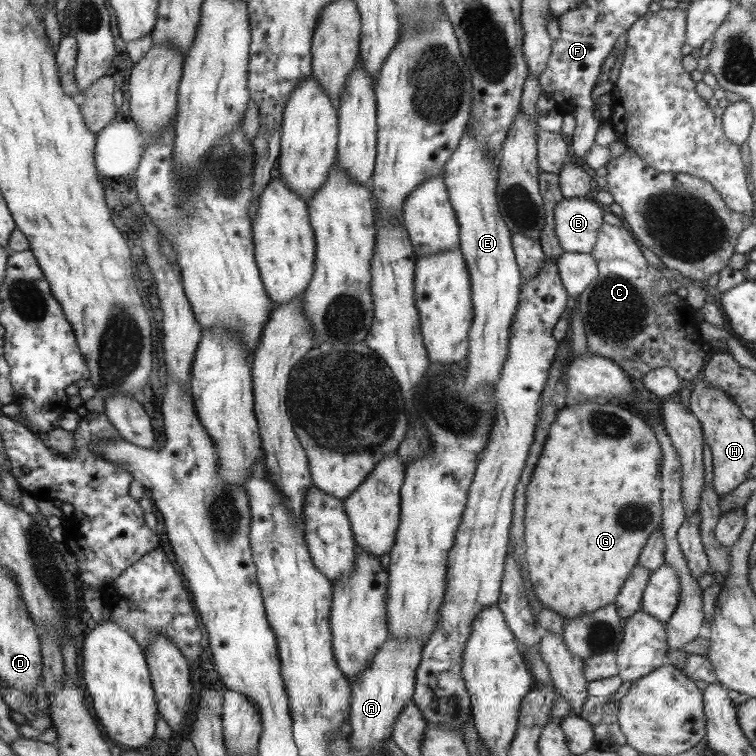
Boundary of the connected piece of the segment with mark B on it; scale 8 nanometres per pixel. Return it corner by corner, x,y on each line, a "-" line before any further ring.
562,198
555,210
555,221
556,234
563,252
578,254
591,254
601,226
605,224
602,206
585,198

